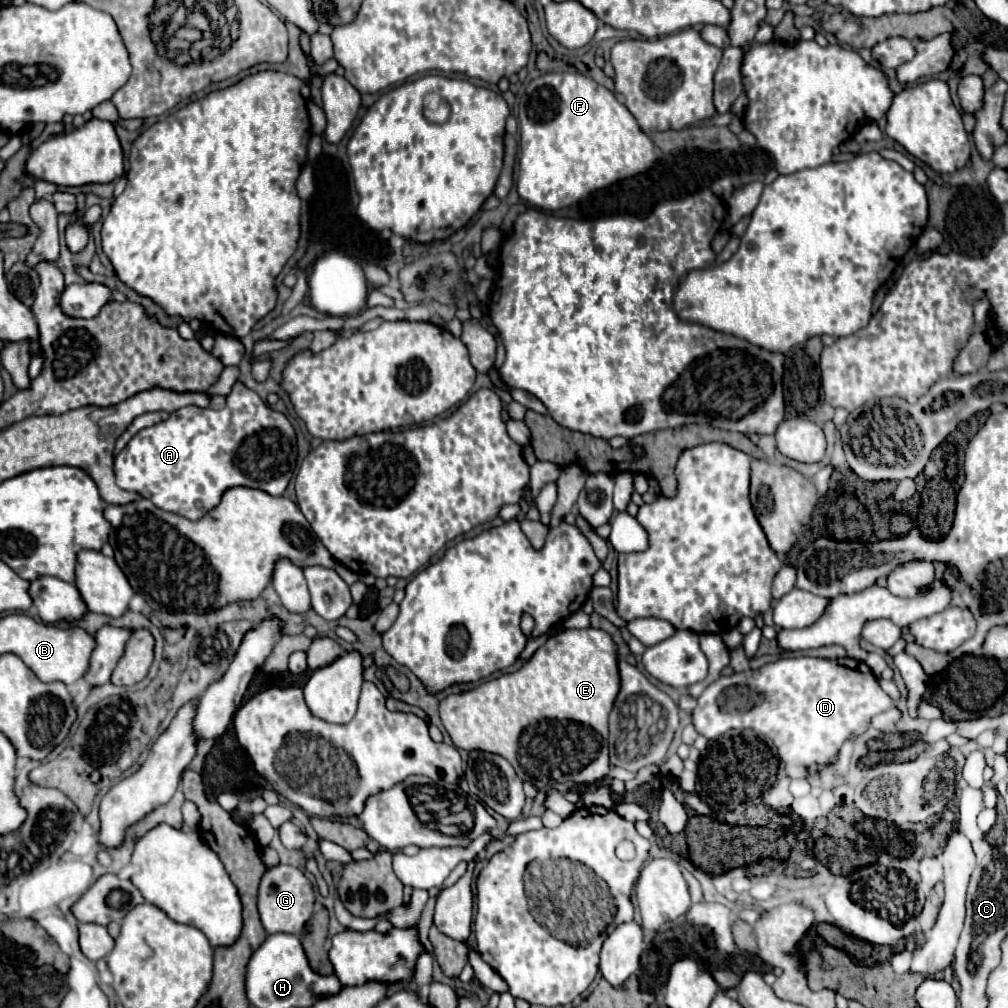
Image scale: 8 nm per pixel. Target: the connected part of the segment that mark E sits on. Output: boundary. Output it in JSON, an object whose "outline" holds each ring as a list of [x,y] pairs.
{"outline":[[[592,626],[582,630],[564,628],[556,636],[550,636],[520,670],[482,682],[472,690],[446,696],[438,708],[440,720],[456,748],[484,748],[486,752],[504,756],[514,766],[518,778],[534,784],[538,790],[568,780],[576,784],[602,780],[610,770],[608,714],[620,688],[616,658],[616,646],[604,630]]]}

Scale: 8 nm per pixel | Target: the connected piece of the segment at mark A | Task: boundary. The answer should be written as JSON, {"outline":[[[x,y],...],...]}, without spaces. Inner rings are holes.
{"outline":[[[236,382],[232,386],[232,392],[226,396],[224,408],[212,410],[212,408],[184,406],[172,412],[168,420],[140,430],[116,456],[114,472],[120,488],[142,494],[144,498],[152,500],[158,508],[166,512],[198,520],[200,516],[204,516],[204,512],[208,512],[220,502],[224,490],[234,486],[258,488],[272,496],[282,496],[296,468],[296,452],[298,452],[296,432],[288,422],[288,418],[266,406],[258,398],[258,394],[248,390],[242,382]]]}

